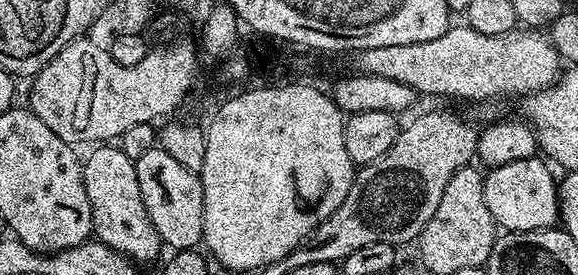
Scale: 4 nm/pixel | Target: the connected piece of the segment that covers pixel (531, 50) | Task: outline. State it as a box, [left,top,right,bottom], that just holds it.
[354,23,561,101]

